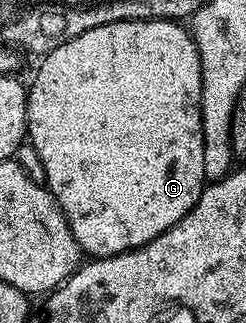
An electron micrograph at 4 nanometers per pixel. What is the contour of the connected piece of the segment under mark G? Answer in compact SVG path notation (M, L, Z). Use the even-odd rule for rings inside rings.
M125 19L115 23L96 25L80 37L64 41L56 49L41 56L34 84L29 84L26 97L26 133L28 141L40 157L46 174L45 186L48 188L58 207L64 213L72 229L72 237L82 246L83 252L90 257L119 255L134 251L148 241L160 237L160 233L176 225L196 205L202 195L202 188L208 180L204 173L204 125L202 124L202 66L200 53L194 43L193 34L186 31L181 22L172 19Z

